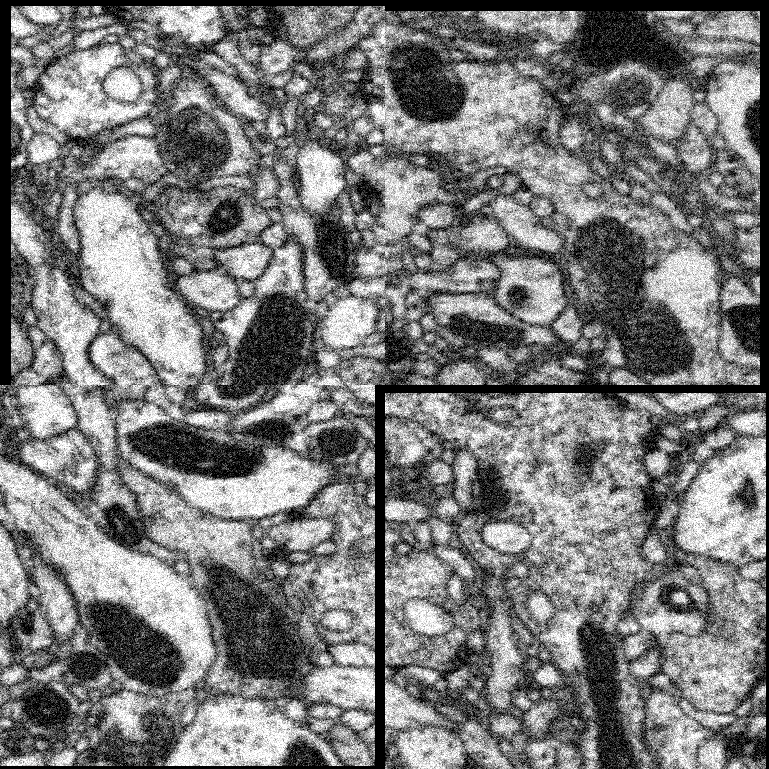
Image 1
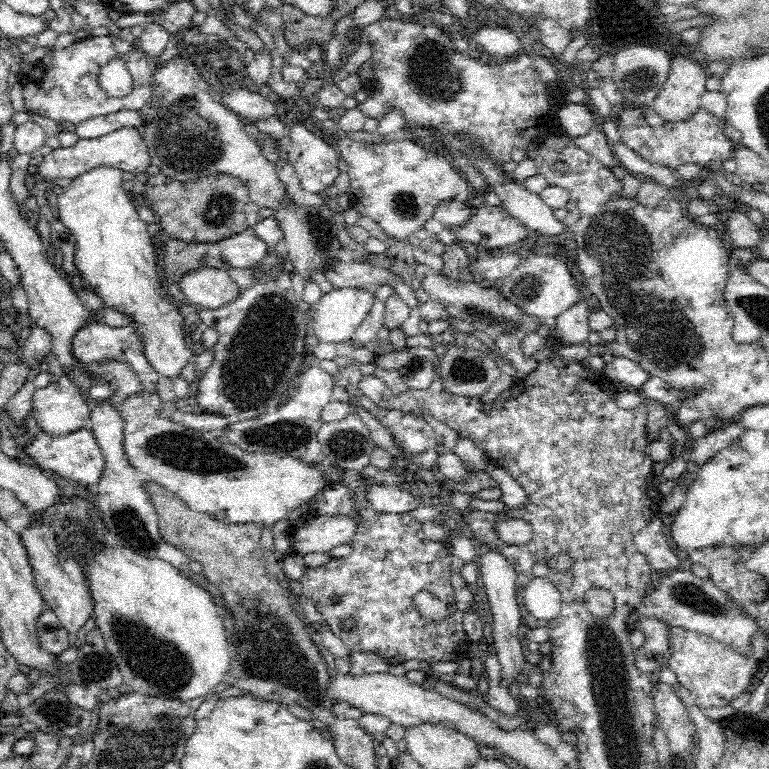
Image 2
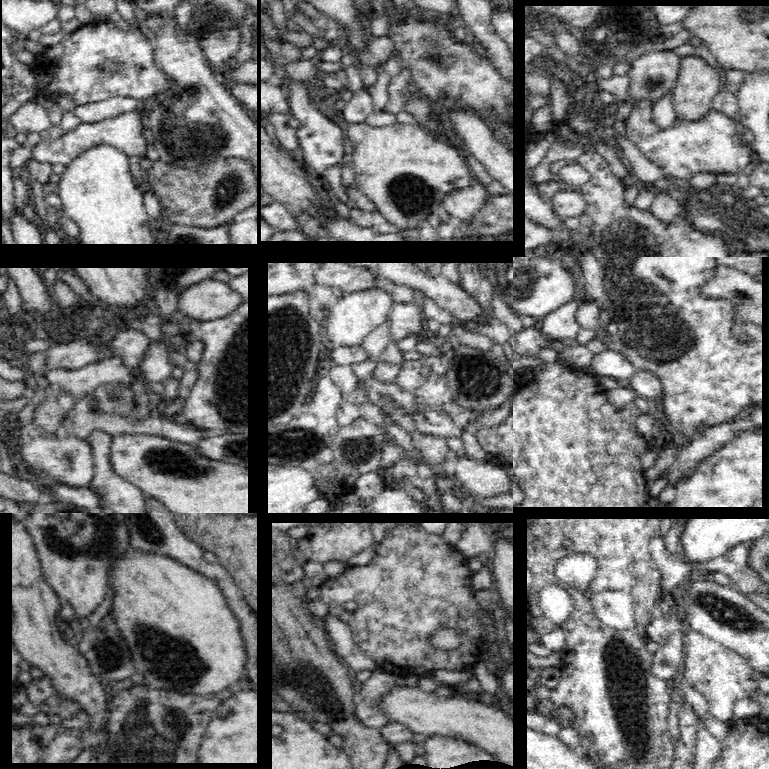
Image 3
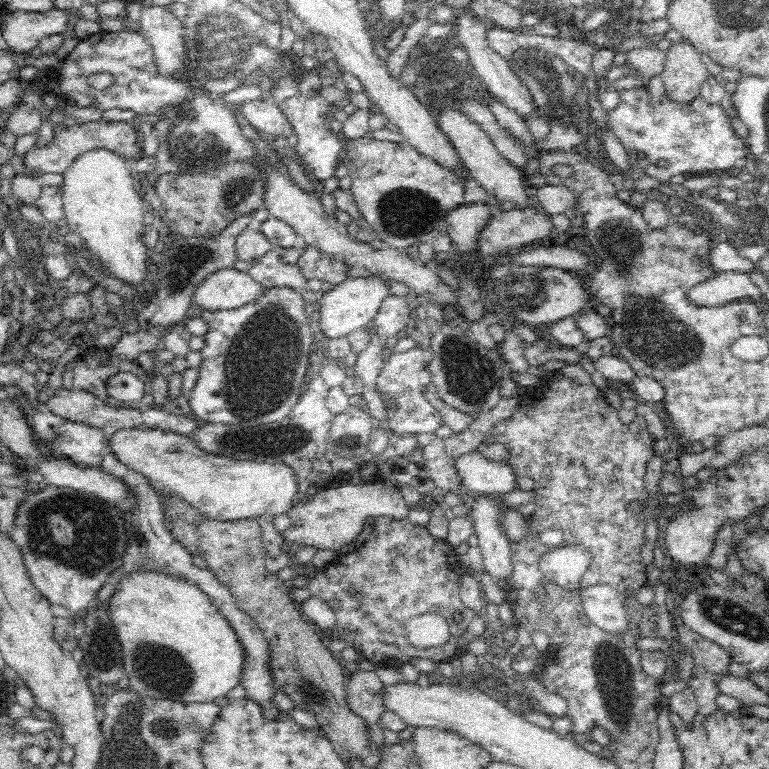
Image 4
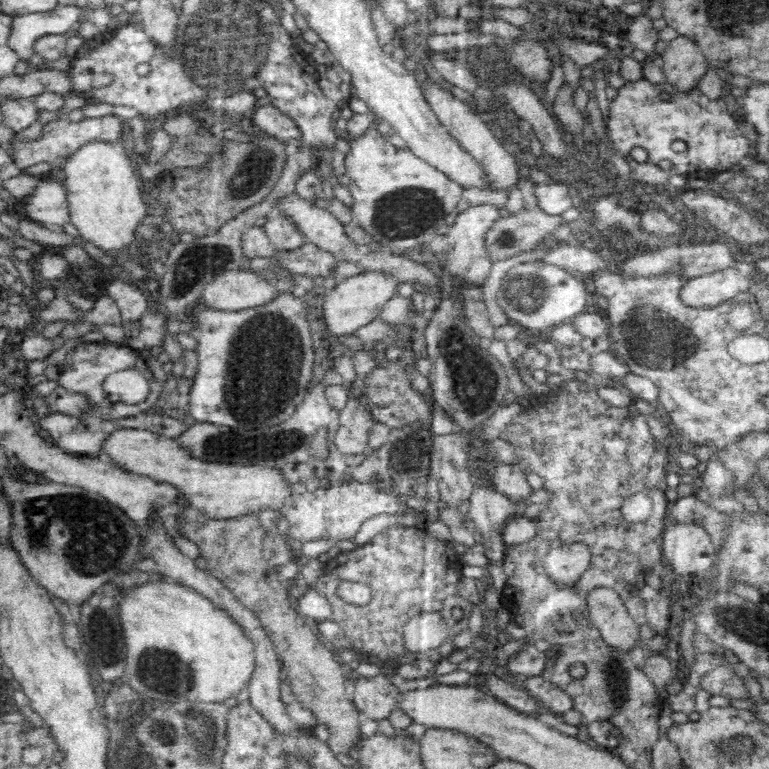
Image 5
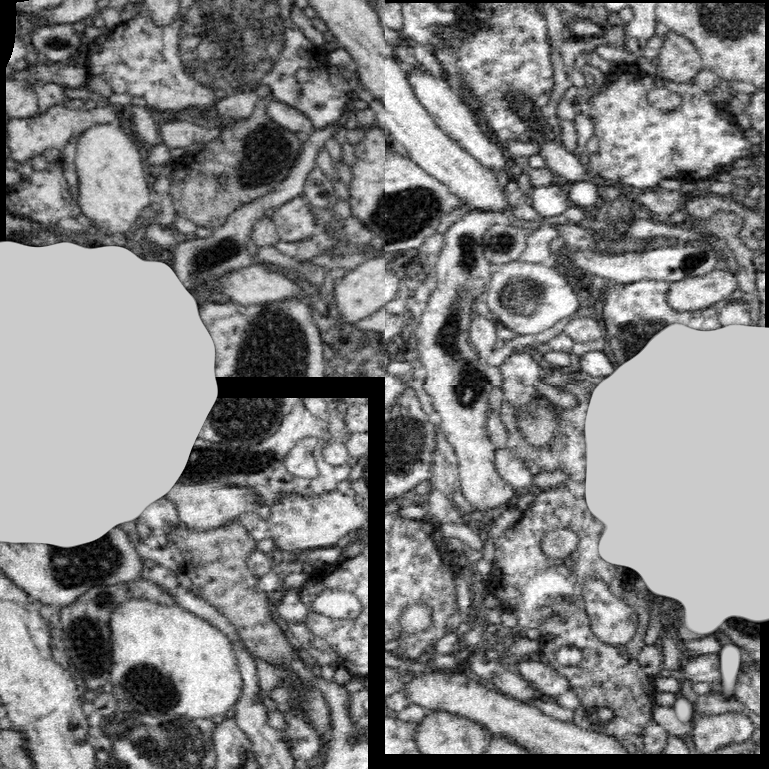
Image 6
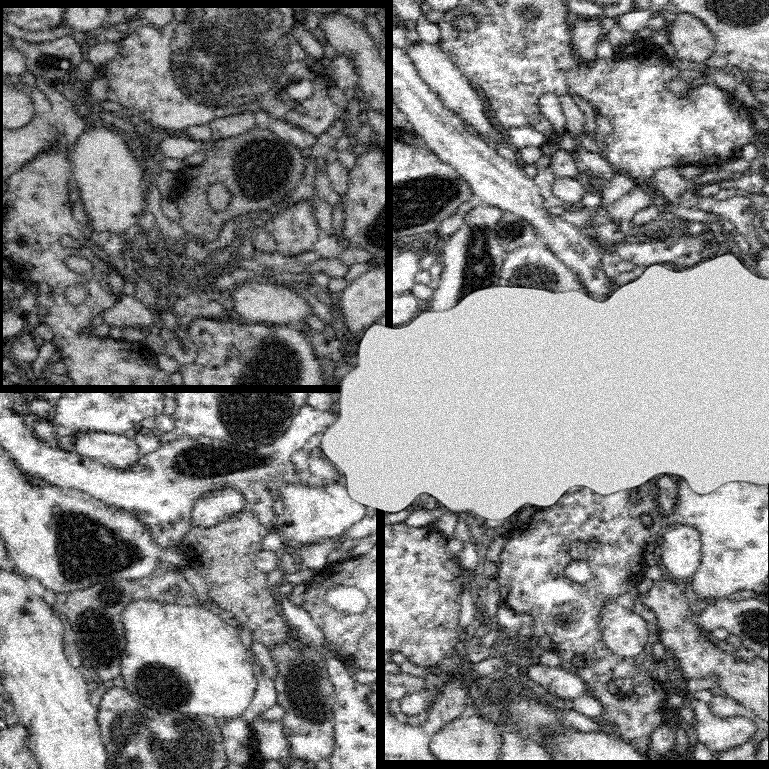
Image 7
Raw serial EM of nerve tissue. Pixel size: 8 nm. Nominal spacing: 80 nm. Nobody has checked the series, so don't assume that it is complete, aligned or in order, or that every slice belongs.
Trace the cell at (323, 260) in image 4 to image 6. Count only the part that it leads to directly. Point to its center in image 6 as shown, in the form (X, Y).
(316, 245)

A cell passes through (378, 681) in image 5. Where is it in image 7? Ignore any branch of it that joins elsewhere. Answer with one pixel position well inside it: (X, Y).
(396, 686)

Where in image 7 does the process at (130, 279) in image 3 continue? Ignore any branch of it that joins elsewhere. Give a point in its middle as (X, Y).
(111, 180)

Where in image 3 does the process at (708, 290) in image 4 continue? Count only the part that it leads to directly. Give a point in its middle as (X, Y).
(754, 305)

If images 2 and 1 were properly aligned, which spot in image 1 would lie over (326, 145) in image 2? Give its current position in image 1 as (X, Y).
(337, 151)

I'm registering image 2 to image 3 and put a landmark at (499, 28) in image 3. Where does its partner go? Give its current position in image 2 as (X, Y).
(495, 43)

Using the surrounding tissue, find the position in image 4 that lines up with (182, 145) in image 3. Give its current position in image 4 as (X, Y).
(181, 158)

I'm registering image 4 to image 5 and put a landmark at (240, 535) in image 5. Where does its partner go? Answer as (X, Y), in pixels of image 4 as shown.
(240, 535)

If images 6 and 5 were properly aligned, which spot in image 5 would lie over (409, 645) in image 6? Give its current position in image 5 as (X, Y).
(419, 660)

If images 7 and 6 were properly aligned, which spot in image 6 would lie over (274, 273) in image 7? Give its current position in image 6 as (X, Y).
(277, 258)

